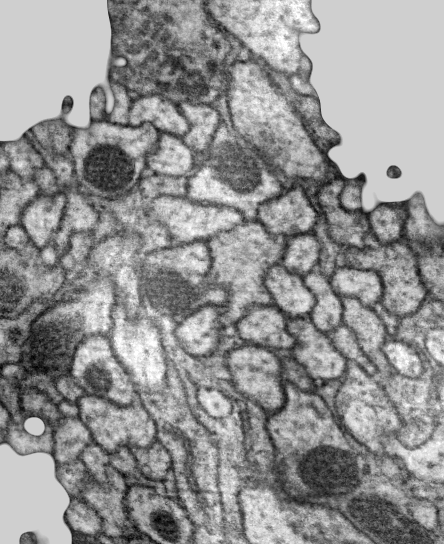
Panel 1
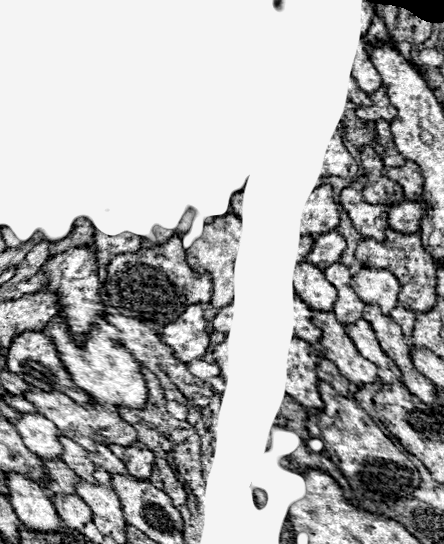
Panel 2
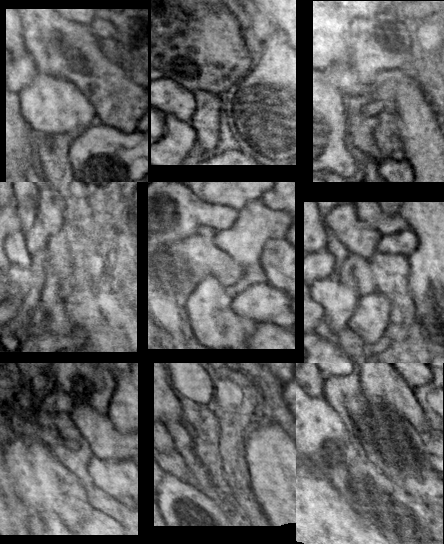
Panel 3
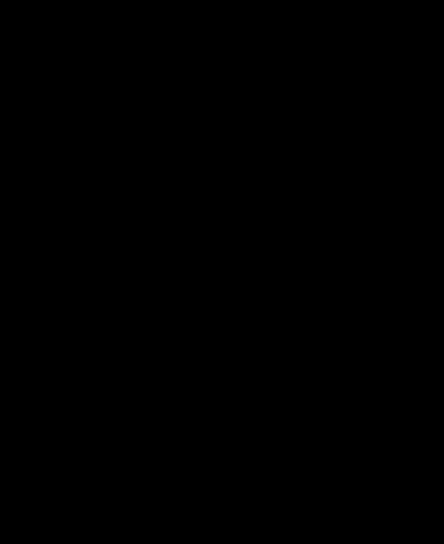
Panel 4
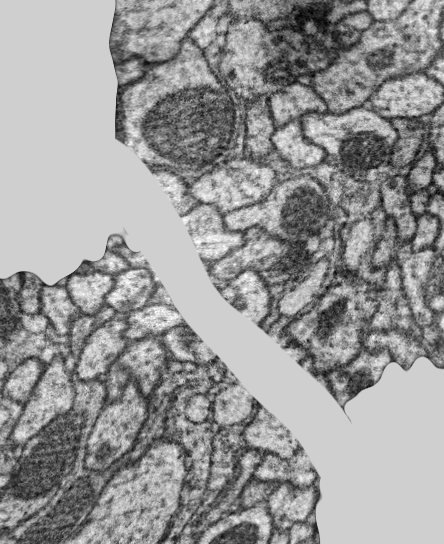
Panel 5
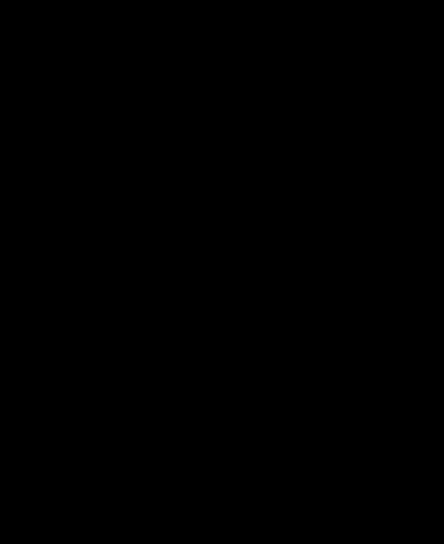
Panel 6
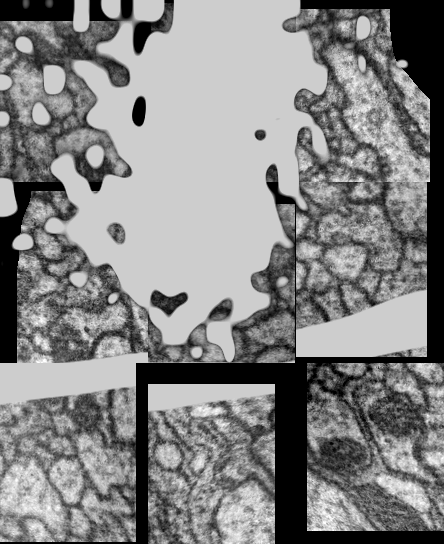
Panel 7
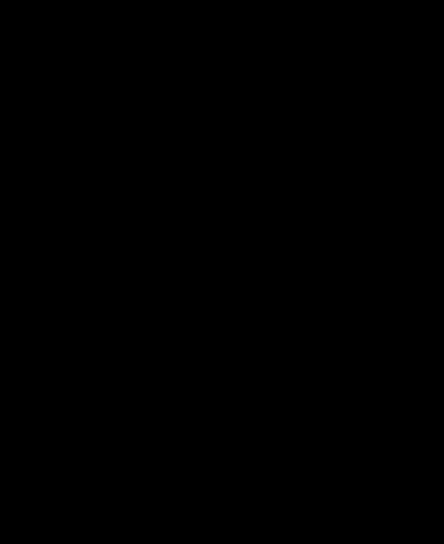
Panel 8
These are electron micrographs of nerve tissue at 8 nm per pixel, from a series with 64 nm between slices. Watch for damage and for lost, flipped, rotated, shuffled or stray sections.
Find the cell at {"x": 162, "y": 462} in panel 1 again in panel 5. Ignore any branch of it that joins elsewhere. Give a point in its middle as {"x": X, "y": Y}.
{"x": 257, "y": 491}

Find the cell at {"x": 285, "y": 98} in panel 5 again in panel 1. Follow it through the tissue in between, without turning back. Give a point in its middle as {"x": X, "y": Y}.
{"x": 150, "y": 109}

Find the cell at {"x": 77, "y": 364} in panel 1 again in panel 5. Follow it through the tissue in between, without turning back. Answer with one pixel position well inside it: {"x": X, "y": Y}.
{"x": 369, "y": 372}

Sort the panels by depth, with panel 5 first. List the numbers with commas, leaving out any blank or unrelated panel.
5, 3, 7, 2, 1

